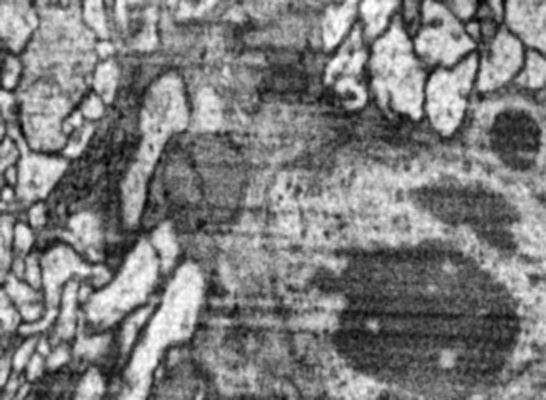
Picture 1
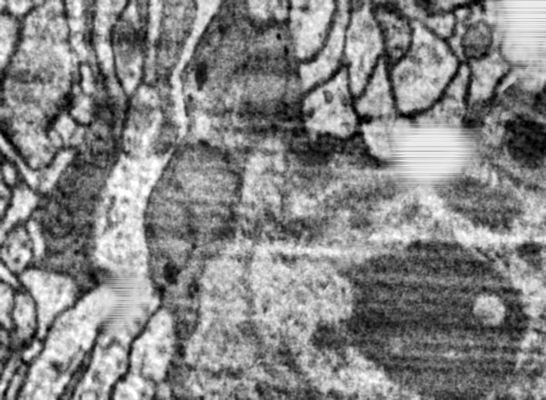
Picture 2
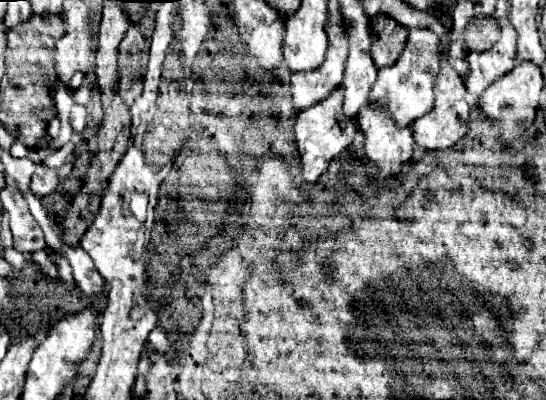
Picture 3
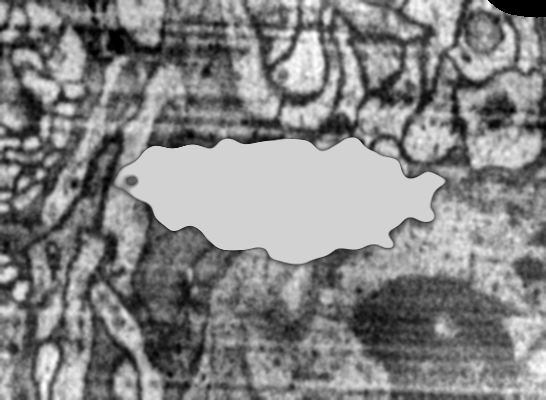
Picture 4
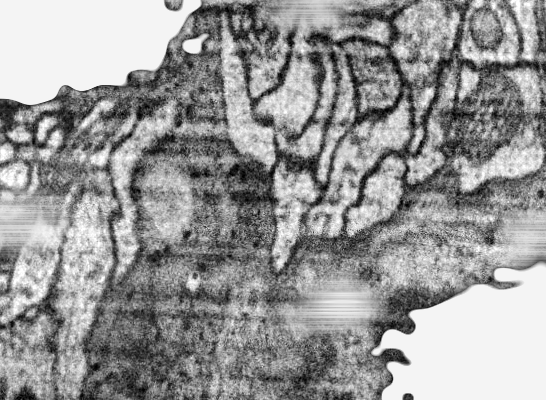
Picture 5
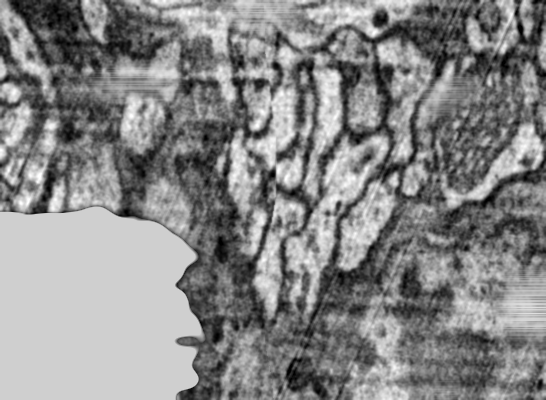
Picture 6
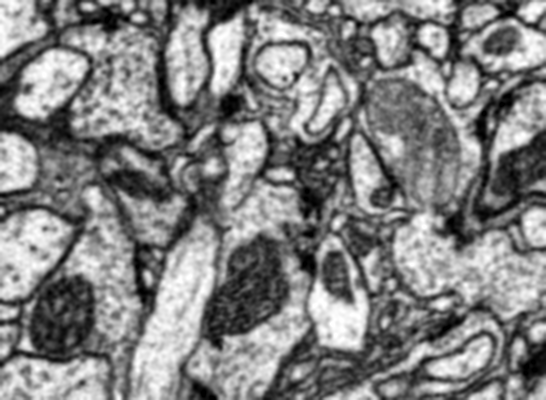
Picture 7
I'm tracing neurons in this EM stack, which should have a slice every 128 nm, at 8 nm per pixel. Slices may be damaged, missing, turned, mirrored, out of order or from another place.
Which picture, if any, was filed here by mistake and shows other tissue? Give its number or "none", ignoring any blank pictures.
7

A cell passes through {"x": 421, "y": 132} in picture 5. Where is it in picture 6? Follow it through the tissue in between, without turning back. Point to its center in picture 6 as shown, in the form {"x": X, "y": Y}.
{"x": 408, "y": 73}

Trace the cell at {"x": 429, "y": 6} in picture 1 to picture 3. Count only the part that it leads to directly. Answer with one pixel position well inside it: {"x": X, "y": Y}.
{"x": 407, "y": 89}

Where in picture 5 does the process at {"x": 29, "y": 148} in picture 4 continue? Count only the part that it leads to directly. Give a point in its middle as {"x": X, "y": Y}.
{"x": 5, "y": 152}

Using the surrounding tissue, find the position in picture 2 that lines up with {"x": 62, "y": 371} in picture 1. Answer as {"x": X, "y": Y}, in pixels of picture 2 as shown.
{"x": 55, "y": 379}

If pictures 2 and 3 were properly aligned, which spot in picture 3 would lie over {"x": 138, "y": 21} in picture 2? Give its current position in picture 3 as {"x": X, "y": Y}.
{"x": 145, "y": 13}

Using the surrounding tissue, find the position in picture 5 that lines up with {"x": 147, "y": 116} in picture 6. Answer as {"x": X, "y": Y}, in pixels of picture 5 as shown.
{"x": 146, "y": 107}

